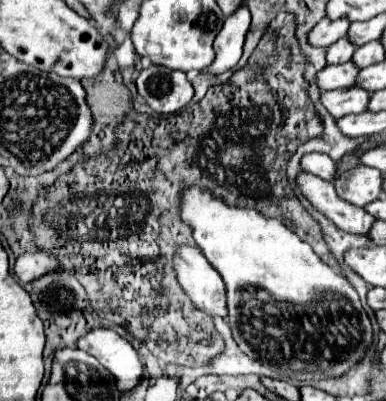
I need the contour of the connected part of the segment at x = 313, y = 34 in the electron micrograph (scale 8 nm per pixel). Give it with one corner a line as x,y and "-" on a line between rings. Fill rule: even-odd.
322,19
308,31
308,43
312,47
328,47
328,45
336,43
338,39
346,37
348,27
350,27
348,21
328,21
328,19

